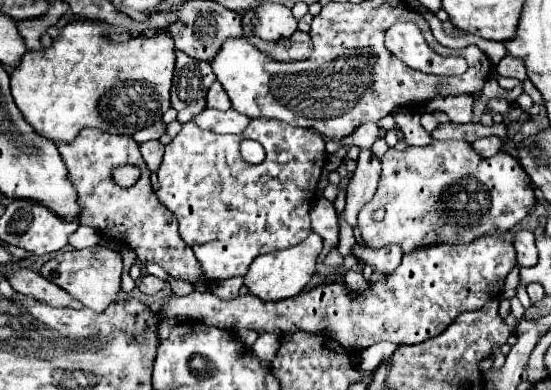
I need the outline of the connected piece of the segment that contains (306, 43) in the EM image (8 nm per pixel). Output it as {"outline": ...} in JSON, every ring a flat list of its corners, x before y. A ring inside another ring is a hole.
{"outline":[[300,30,294,36,284,38,282,42,262,42,260,38,252,36,250,44,254,44,260,52,266,52,268,56,282,62,306,60,312,54,312,40,306,32,300,32]]}

